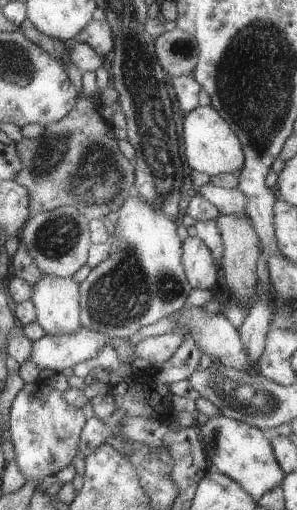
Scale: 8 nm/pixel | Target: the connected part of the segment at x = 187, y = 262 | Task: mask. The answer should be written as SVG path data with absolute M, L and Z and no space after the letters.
M186 237L181 247L182 268L190 288L217 290L215 262L202 239Z

